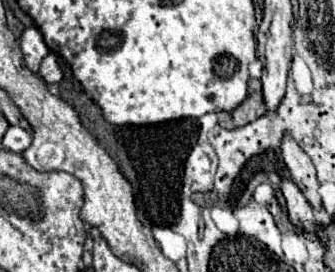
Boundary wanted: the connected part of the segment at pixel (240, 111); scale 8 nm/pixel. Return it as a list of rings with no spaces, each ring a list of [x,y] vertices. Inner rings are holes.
[[[249,80],[249,94],[247,98],[231,112],[221,116],[221,124],[225,128],[239,128],[263,114],[263,94],[261,94],[261,80]]]

